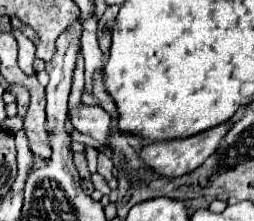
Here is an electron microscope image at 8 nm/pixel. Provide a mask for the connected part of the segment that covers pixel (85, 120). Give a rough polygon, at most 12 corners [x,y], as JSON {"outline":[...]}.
{"outline":[[80,105],[72,113],[76,131],[106,147],[112,117],[102,107]]}

